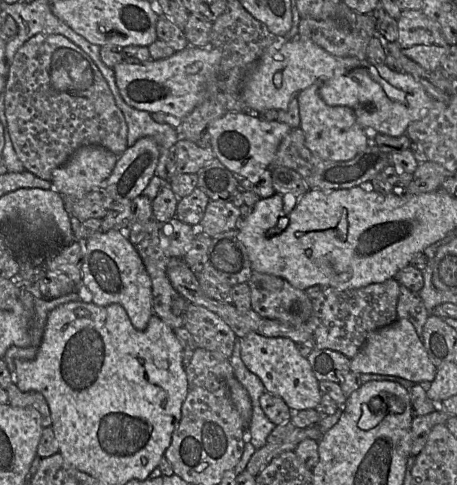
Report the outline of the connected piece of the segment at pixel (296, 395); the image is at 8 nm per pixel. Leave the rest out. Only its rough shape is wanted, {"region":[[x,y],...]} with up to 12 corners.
{"region":[[250,332],[241,359],[292,411],[318,408],[319,381],[295,342]]}

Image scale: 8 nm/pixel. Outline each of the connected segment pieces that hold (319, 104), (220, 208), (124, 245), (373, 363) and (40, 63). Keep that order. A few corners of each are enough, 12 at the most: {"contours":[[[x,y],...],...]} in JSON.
{"contours":[[[321,81],[297,95],[306,147],[323,160],[354,158],[369,134],[352,109],[329,106]],[[210,200],[197,229],[213,238],[236,229],[240,209]],[[125,232],[84,241],[82,284],[100,307],[120,304],[137,330],[152,282]],[[410,321],[372,331],[350,371],[430,384],[437,367]],[[60,34],[15,53],[5,115],[25,170],[51,182],[128,127],[93,60]]]}

